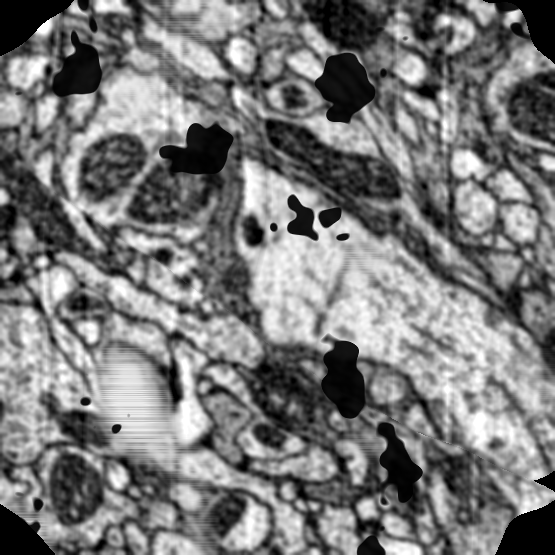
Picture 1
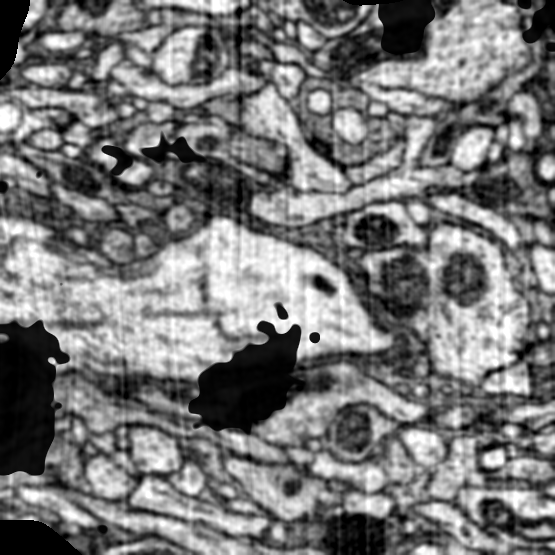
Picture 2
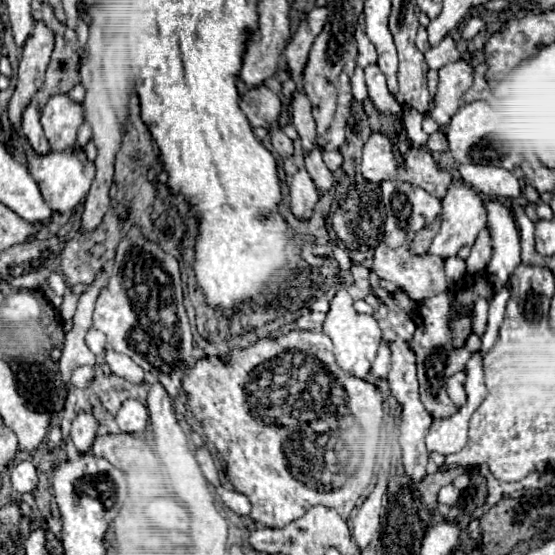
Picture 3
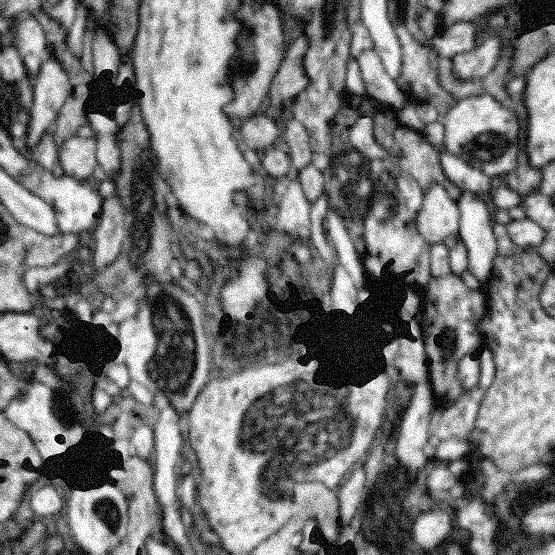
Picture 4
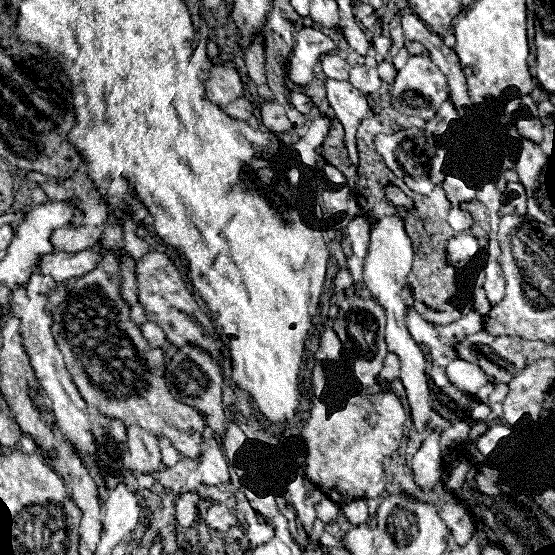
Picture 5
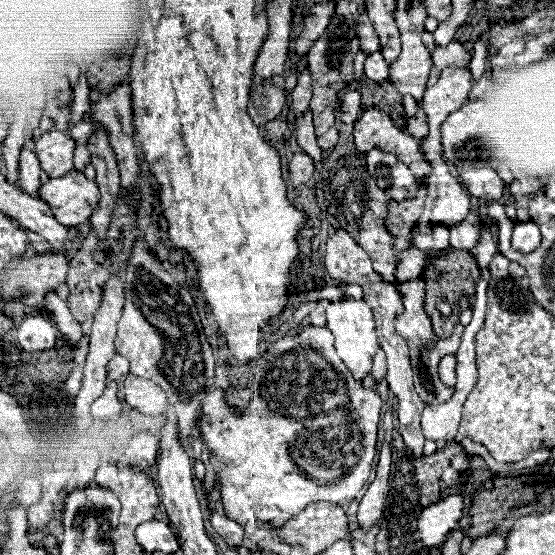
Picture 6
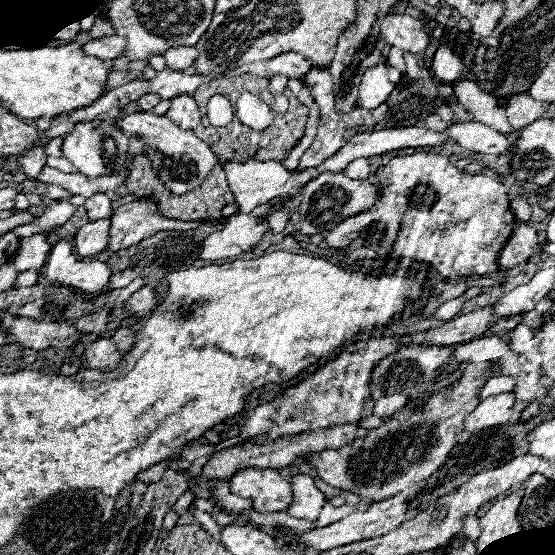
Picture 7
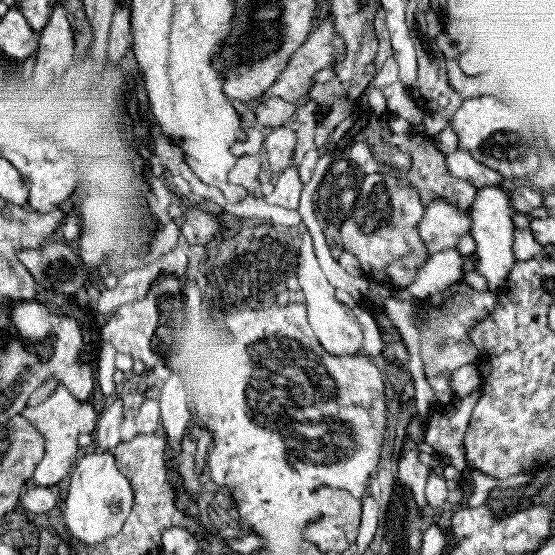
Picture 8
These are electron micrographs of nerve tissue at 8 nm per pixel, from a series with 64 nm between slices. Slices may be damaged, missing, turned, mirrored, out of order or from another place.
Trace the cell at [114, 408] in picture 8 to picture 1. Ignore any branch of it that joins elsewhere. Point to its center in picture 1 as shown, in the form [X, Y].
[276, 6]

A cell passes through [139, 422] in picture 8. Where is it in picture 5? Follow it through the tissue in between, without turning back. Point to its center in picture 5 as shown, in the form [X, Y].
[213, 465]

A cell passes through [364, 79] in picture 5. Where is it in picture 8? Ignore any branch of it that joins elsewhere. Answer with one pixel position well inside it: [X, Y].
[447, 141]

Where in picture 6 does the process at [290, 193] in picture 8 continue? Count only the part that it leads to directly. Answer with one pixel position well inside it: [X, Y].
[302, 168]

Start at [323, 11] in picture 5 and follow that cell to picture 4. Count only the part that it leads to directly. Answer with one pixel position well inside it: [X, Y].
[384, 89]

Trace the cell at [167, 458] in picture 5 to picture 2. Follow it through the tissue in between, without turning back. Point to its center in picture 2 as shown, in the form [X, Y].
[369, 477]

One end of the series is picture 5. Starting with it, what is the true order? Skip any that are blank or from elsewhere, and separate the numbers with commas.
5, 7, 2, 1, 6, 3, 4, 8

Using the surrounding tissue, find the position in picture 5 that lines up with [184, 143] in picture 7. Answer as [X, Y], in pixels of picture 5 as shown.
[433, 172]

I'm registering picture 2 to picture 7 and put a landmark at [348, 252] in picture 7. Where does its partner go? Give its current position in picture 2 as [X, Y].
[381, 282]

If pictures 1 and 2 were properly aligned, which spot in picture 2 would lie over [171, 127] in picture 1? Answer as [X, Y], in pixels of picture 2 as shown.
[438, 338]

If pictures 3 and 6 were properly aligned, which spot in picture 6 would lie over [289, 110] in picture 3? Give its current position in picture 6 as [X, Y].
[291, 103]

